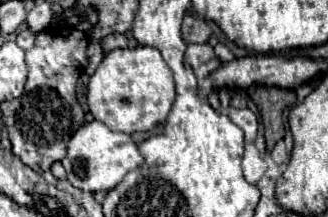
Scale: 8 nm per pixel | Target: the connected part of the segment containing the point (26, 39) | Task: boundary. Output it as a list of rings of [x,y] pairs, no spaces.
[[[23,28],[23,30],[19,30],[19,34],[17,34],[17,46],[19,48],[23,48],[23,50],[29,50],[33,44],[35,44],[35,32],[31,32],[29,28]]]

